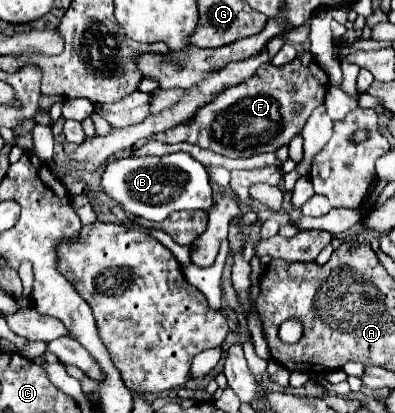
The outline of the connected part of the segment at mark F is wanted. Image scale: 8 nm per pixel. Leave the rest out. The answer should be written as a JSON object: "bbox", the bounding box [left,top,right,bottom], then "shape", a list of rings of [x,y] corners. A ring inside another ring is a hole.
{"bbox":[155,52,329,158],"shape":[[[301,52],[293,62],[279,68],[267,62],[251,80],[247,80],[247,84],[227,88],[227,92],[221,92],[211,104],[207,104],[207,108],[201,108],[193,120],[158,133],[155,140],[167,144],[189,142],[229,158],[249,158],[261,152],[275,152],[301,134],[311,112],[325,102],[327,86],[329,78],[311,52]],[[295,104],[303,106],[299,114],[293,112]]]}

